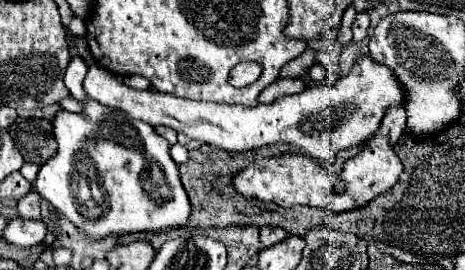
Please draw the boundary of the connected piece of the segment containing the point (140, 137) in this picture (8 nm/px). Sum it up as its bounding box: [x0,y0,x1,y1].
[35,37,191,241]

